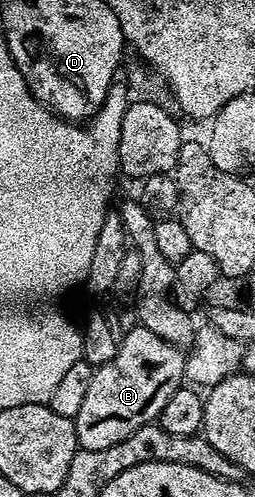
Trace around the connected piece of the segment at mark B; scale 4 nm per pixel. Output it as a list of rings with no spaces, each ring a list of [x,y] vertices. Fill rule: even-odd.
[[[141,323],[135,324],[118,342],[116,355],[108,363],[97,366],[88,386],[88,395],[80,411],[72,419],[79,449],[104,451],[132,431],[157,422],[164,411],[164,403],[183,384],[187,354],[179,346],[152,335]]]

